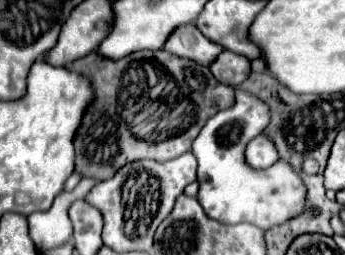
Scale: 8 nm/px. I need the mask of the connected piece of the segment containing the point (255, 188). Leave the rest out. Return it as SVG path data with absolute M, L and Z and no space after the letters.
M235 90L235 94L239 94L235 104L207 120L193 142L193 154L199 162L197 200L201 202L207 216L221 224L249 222L269 230L289 222L291 218L297 218L307 210L307 188L299 172L293 170L285 160L275 162L267 170L255 170L245 162L247 144L269 126L271 114L269 106L257 96L245 90Z

